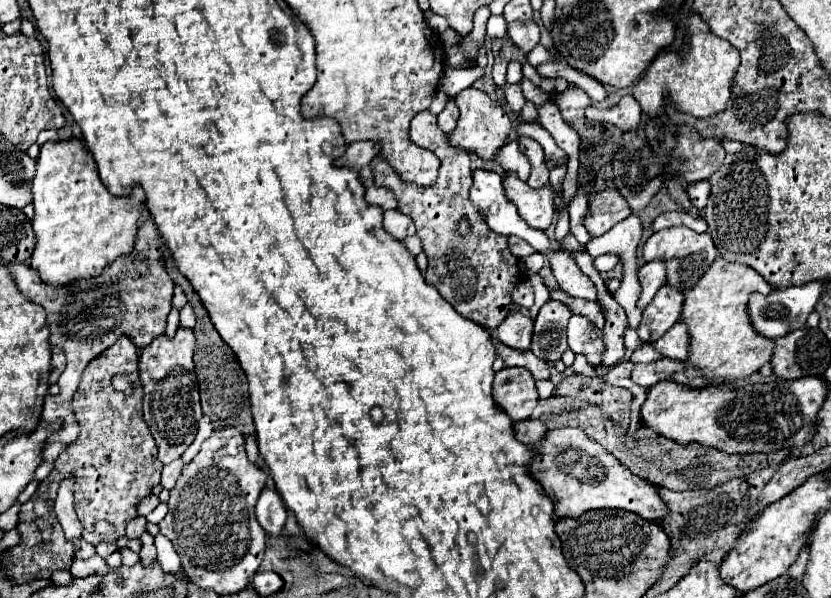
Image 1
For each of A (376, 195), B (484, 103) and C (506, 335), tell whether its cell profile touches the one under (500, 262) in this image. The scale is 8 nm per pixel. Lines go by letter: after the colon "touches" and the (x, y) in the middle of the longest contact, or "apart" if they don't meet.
A: touches (393, 195)
B: touches (456, 146)
C: touches (504, 320)

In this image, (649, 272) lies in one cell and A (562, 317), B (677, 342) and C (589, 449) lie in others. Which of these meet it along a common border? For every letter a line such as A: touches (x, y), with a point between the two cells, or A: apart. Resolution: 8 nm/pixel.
A: apart
B: apart
C: apart

